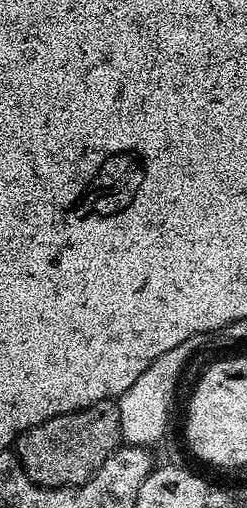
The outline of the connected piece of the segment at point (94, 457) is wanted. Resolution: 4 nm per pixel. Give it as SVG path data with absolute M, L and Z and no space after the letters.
M102 399L28 429L16 440L16 454L28 477L39 487L76 487L87 483L122 442L117 402Z

